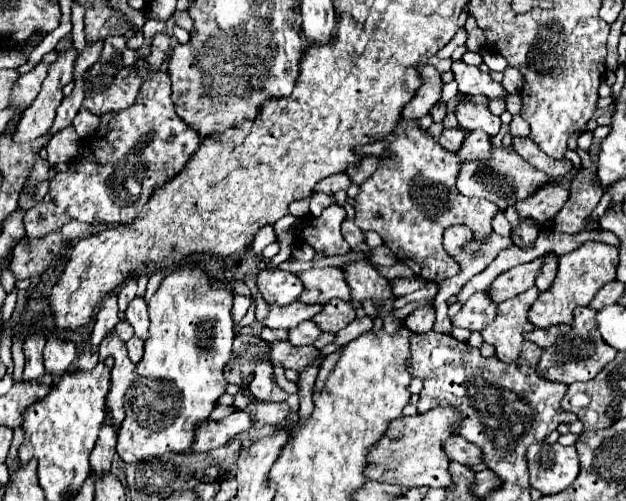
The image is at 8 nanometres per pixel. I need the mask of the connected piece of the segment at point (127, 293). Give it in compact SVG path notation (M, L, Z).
M131 280L131 282L127 282L127 286L123 286L123 288L119 290L119 294L117 294L117 298L119 298L119 318L121 318L121 320L125 320L125 310L127 310L127 306L129 306L129 302L135 298L135 288L137 288L137 282Z

